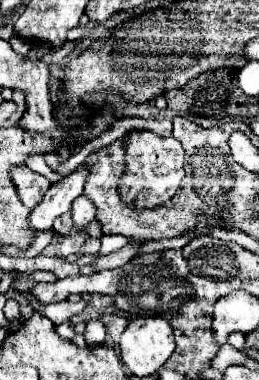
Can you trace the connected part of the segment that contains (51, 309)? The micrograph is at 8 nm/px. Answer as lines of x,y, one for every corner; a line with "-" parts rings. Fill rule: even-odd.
25,293
24,296
36,311
40,311
42,315
46,315
54,325
60,325
60,323
68,321
72,315
82,313
84,307
86,307
86,301
78,301
78,303
62,301
62,303
51,303
45,305
39,303
31,293

